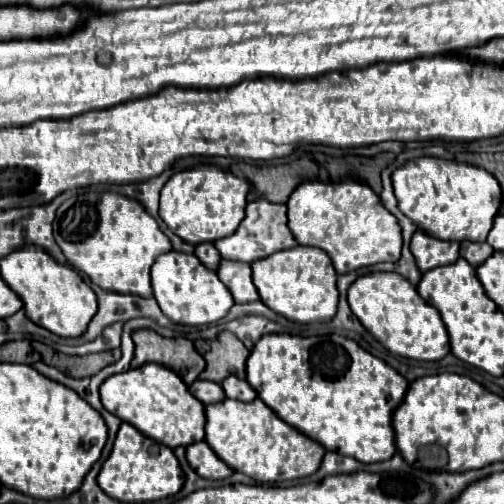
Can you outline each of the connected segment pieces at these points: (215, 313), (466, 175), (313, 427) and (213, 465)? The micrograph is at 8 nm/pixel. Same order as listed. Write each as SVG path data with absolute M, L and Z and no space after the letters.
M176 250L162 254L154 262L152 288L154 288L154 298L160 304L162 312L176 324L186 324L186 326L212 324L222 320L234 306L232 294L220 282L214 270L204 268L204 264L200 264L200 260L194 254L184 254Z
M416 158L392 172L398 208L426 234L440 240L484 242L502 202L498 180L484 168L444 158Z
M266 334L258 340L246 362L248 382L284 422L320 442L326 450L352 456L358 462L384 462L396 452L392 414L402 402L408 382L392 366L360 348L354 340L340 334L330 336L290 336L290 334Z
M204 440L190 444L186 448L186 458L190 466L198 472L198 476L208 480L222 480L234 472L224 460L216 456L216 452Z

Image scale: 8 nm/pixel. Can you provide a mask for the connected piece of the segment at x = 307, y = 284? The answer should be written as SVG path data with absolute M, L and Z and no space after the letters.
M296 246L274 252L268 258L252 262L250 266L260 300L274 312L302 324L328 322L334 318L338 306L336 270L324 250L314 246Z

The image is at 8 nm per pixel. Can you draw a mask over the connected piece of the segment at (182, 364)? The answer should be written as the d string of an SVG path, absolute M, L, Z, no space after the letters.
M136 330L132 340L136 344L132 368L138 368L148 362L164 364L174 372L194 368L194 380L196 380L206 366L204 358L196 352L194 344L188 338L164 338L154 330Z

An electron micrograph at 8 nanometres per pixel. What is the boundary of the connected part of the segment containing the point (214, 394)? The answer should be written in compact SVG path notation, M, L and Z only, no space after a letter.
M196 380L196 382L190 386L190 392L192 392L202 404L214 404L214 402L222 402L222 400L226 398L222 386L216 384L216 382L208 382L208 380Z

